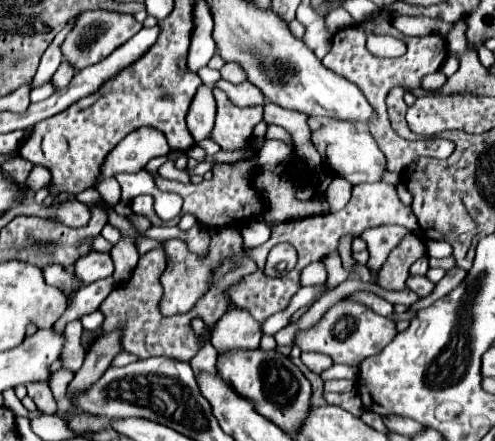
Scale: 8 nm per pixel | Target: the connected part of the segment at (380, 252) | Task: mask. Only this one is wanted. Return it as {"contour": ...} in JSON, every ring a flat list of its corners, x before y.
{"contour":[[393,225,393,227,377,227,377,229,367,229,361,239,363,239,367,245,367,251,369,252,369,263,367,263,367,269,371,273,377,273,387,255,393,251,393,249,400,243,405,235,417,235,419,229,415,231,409,231,405,227,399,227,399,225]]}

